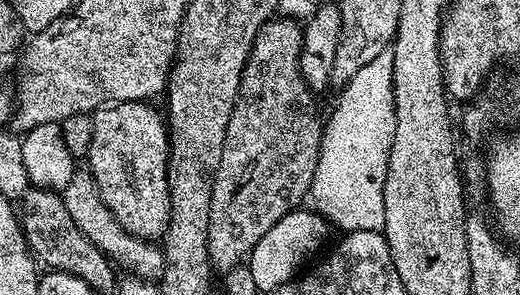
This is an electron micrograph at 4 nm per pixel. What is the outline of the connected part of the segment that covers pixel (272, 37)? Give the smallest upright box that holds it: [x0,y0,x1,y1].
[209,17,324,275]

